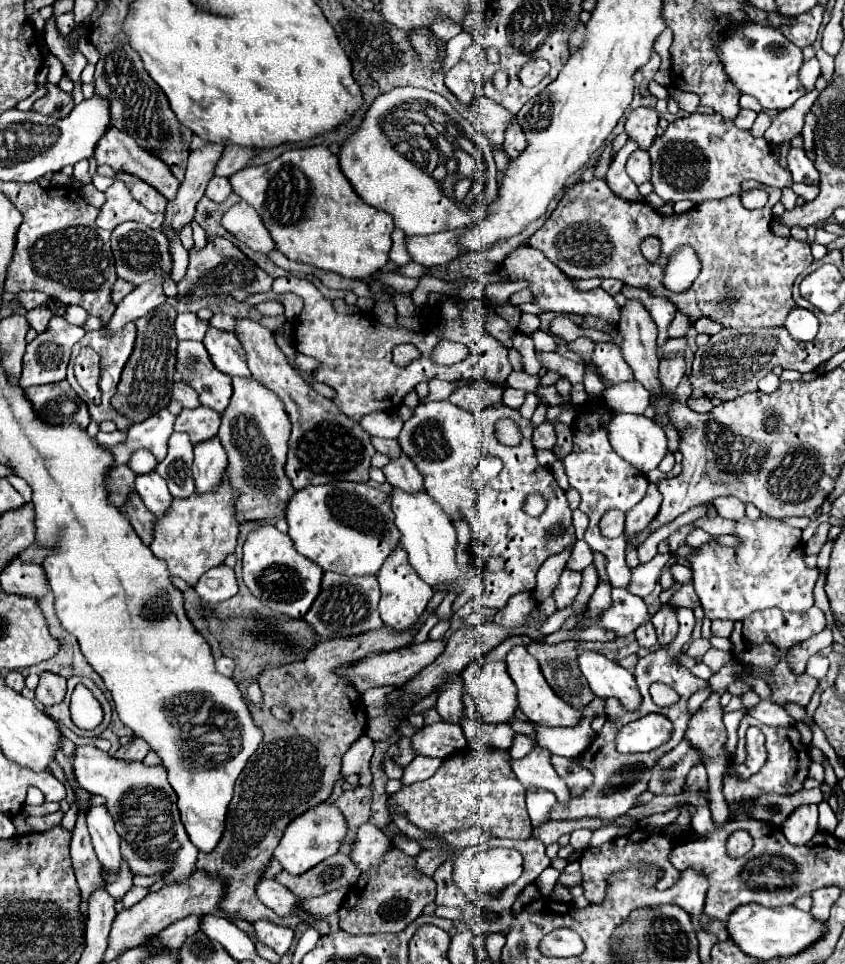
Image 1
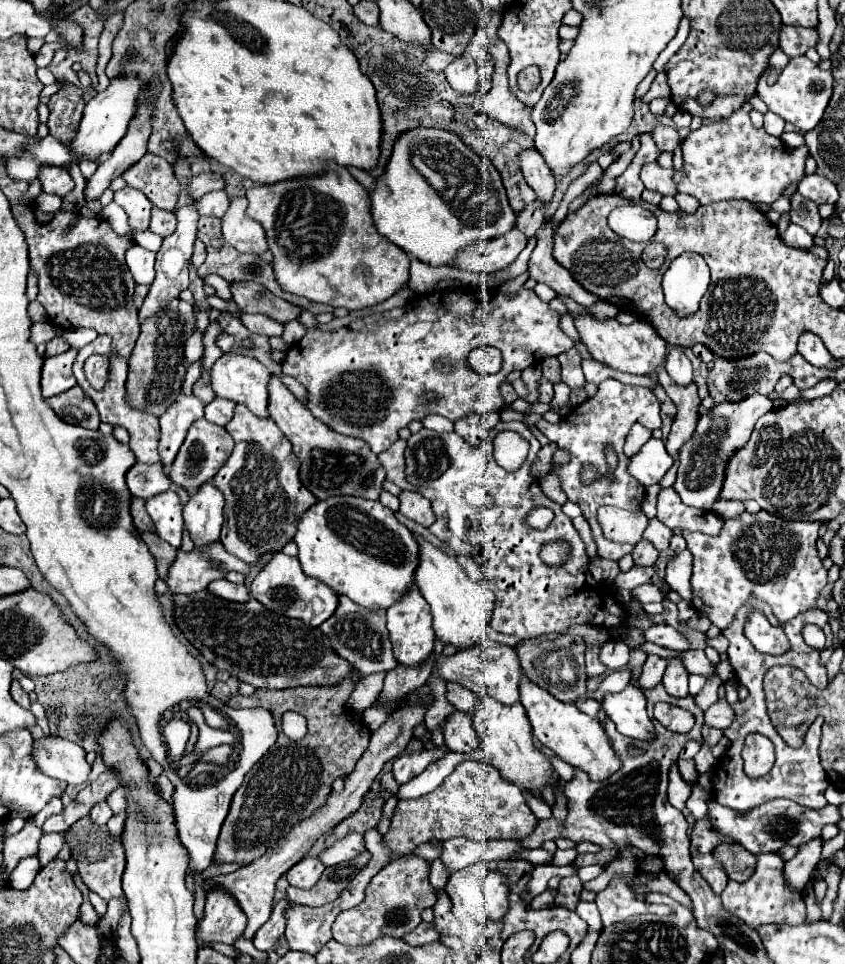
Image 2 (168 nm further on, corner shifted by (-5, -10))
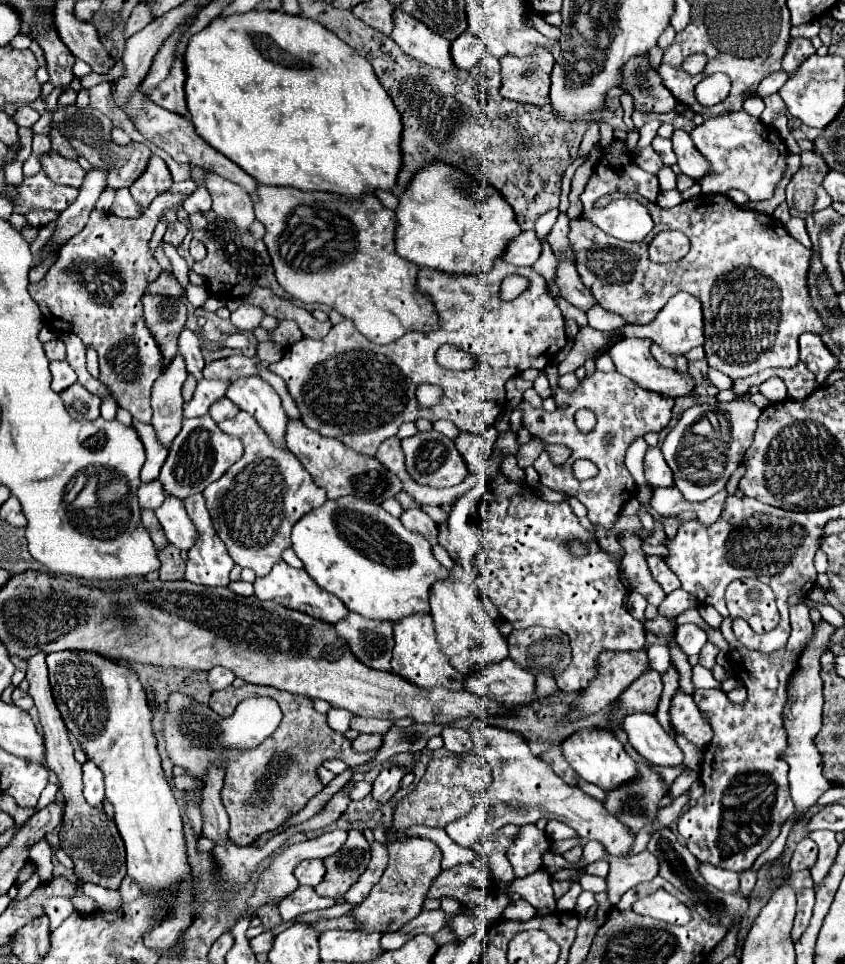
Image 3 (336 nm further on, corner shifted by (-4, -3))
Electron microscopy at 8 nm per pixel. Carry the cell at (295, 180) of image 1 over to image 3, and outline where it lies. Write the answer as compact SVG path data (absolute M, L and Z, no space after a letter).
M260 184L254 212L266 228L264 242L276 270L276 280L296 300L306 304L328 304L344 318L352 320L360 334L378 344L390 344L404 336L408 330L434 330L440 326L432 298L416 290L418 266L404 260L394 250L394 228L398 224L396 214L384 208L376 196L366 194L362 202L358 202L340 198L336 194L300 192L296 188Z

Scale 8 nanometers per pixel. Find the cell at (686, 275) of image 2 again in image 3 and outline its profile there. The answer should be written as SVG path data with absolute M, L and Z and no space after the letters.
M678 292L668 300L668 304L658 312L658 316L646 324L626 324L620 328L620 332L626 337L650 338L652 342L660 344L670 354L686 354L690 348L704 344L704 322L702 322L702 304L696 296L688 292Z

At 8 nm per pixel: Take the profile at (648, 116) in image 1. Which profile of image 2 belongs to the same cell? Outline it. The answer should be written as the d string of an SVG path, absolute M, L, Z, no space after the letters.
M657 125L651 129L651 137L655 141L655 145L661 149L661 151L673 151L681 139L677 135L677 131L673 127L667 127L667 125Z

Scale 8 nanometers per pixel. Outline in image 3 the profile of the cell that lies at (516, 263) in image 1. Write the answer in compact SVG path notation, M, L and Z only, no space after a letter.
M622 338L618 340L614 346L608 348L608 354L612 356L614 364L616 364L616 370L624 376L628 376L630 380L634 380L638 386L650 390L650 392L656 392L656 394L662 394L662 396L670 396L670 398L680 398L680 396L688 396L694 392L694 378L684 372L676 372L672 368L664 368L662 364L658 364L652 354L650 354L650 344L652 340L644 340L644 338Z

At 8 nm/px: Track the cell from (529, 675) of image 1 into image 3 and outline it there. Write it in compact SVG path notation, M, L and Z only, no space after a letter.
M596 728L582 730L562 742L562 752L582 780L600 786L606 792L632 782L632 778L636 778L636 774L638 774L636 762L628 756L624 746L620 744L620 740L616 738L616 734L612 734L608 730L596 730Z

